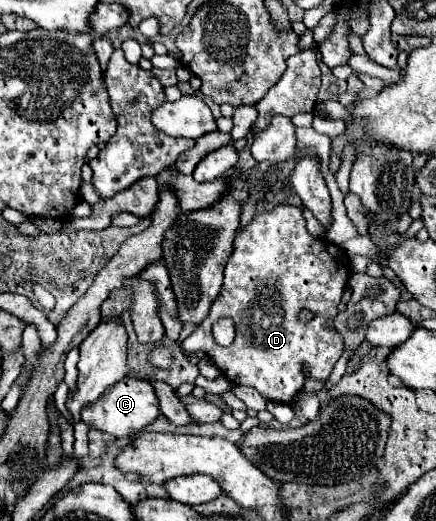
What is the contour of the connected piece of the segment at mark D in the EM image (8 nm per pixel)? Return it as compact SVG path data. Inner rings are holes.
M278 204L272 212L258 212L252 222L236 234L234 252L224 268L222 290L212 302L210 314L204 318L204 324L200 324L182 342L182 350L186 354L202 350L212 362L216 362L216 366L232 384L256 388L266 400L290 404L302 392L306 376L328 378L334 364L342 356L342 338L340 332L334 330L332 322L338 314L336 306L340 304L342 292L348 284L348 274L350 266L346 252L326 240L312 238L306 230L306 220L300 208ZM302 308L308 308L314 314L308 324L298 322L298 312ZM224 316L234 318L236 324L236 338L228 348L218 346L212 338L212 322Z

